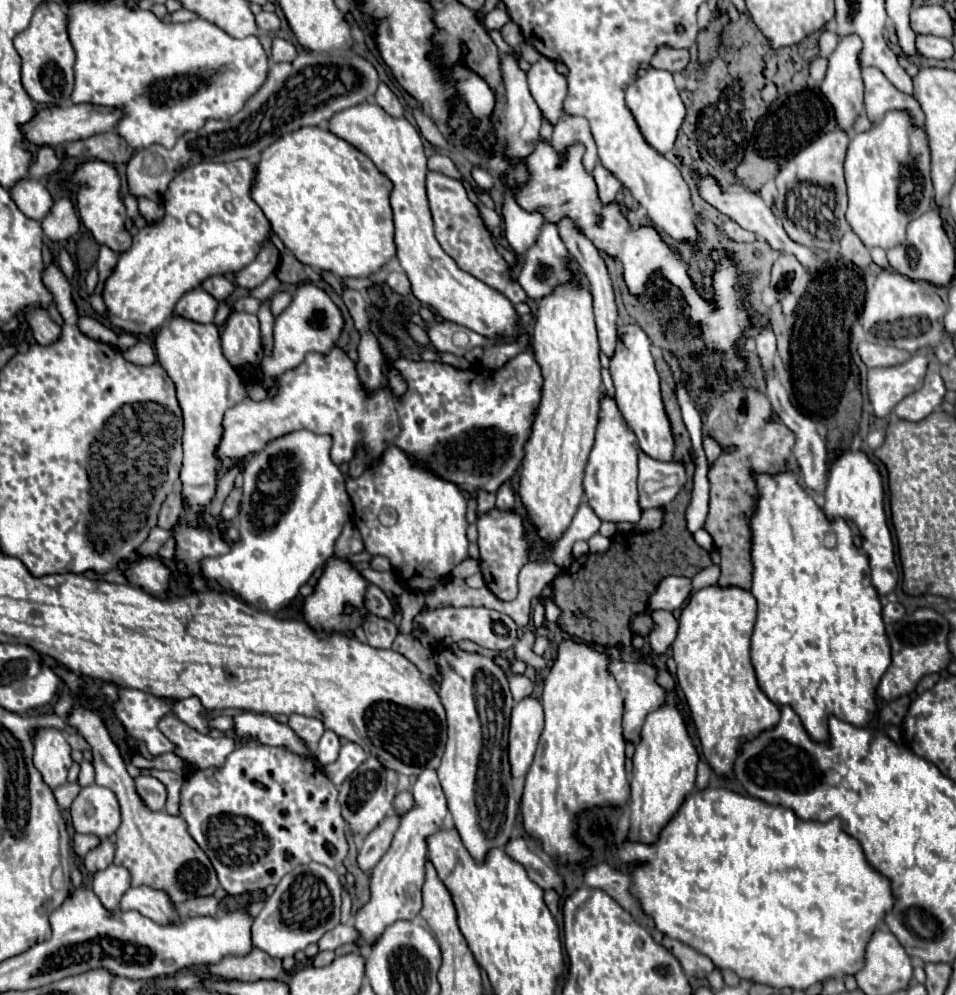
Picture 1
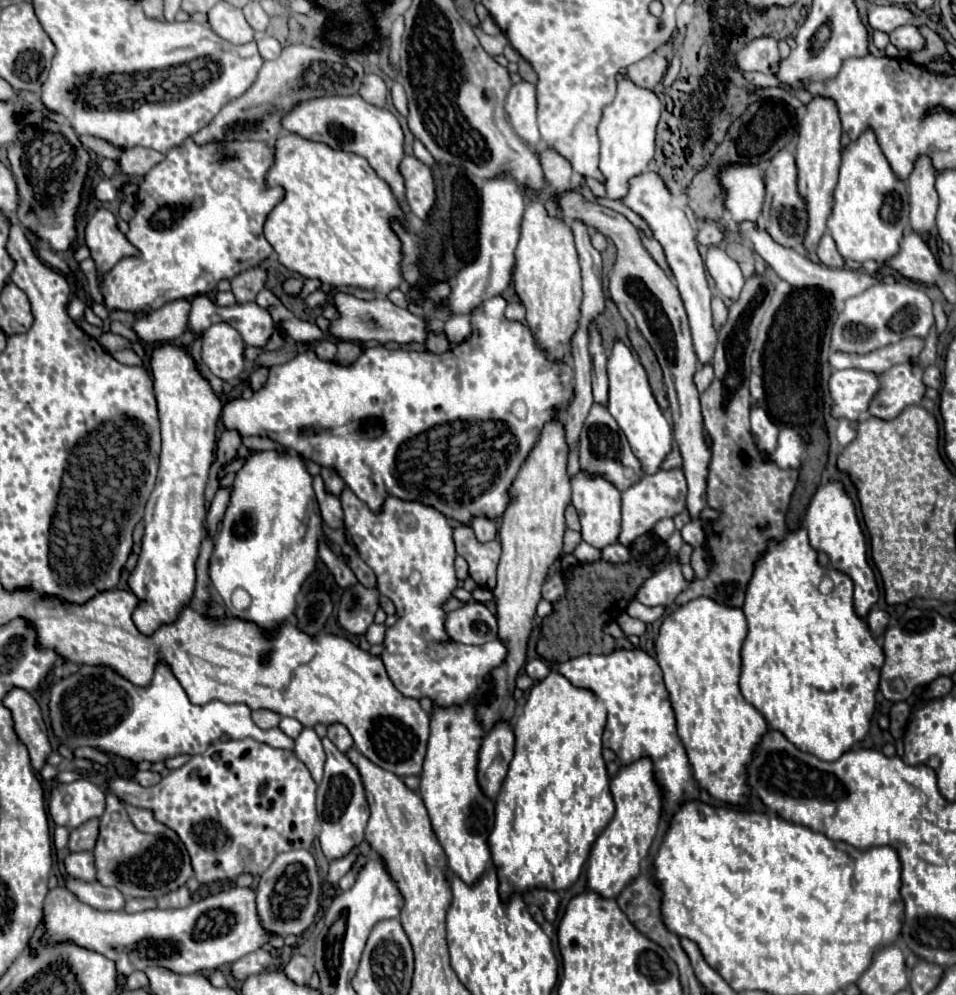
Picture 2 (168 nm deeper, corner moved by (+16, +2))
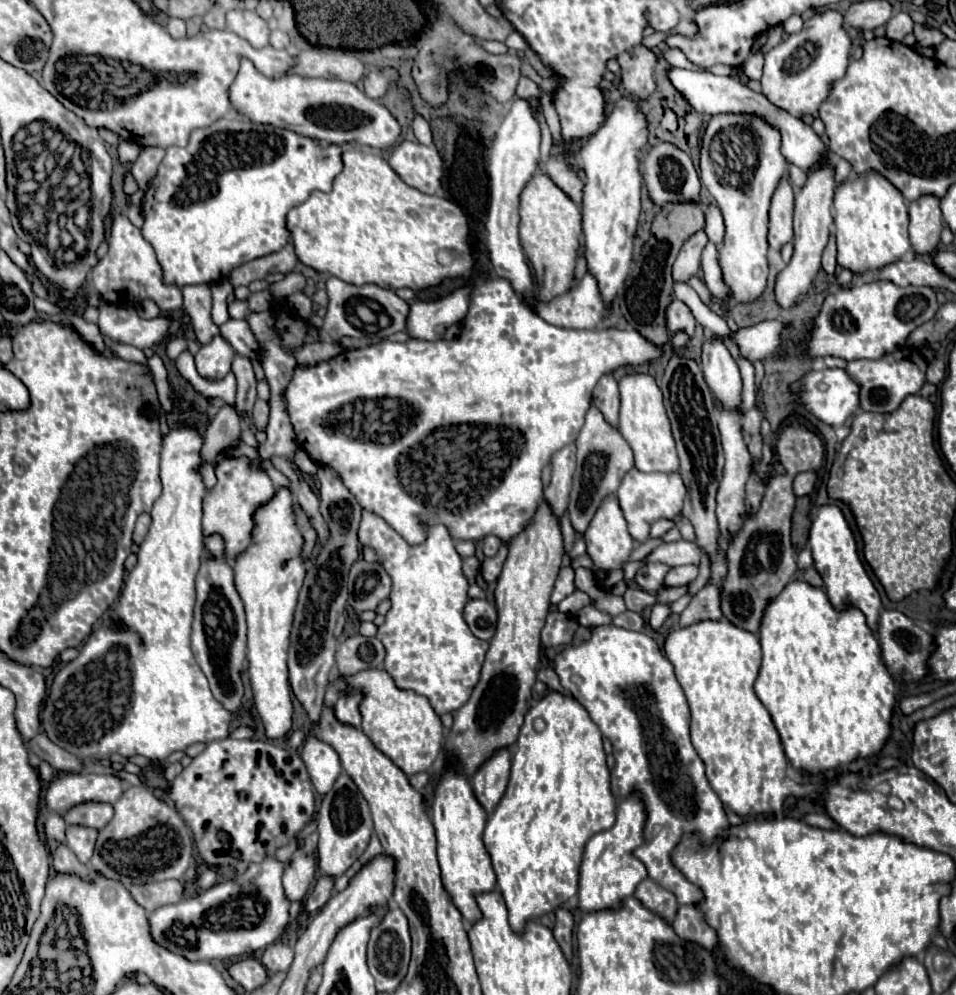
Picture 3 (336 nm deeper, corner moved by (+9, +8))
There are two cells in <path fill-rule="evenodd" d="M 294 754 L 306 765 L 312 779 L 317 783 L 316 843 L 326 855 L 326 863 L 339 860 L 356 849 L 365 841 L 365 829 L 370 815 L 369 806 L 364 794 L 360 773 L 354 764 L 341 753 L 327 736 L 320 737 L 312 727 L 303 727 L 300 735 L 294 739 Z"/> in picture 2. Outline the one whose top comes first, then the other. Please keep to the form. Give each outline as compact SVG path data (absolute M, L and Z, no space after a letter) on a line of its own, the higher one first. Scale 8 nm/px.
M303 727L300 735L294 739L293 750L296 757L306 765L315 783L319 784L323 779L326 762L321 737L312 727Z
M327 736L321 737L322 748L325 751L325 769L322 781L317 784L317 838L316 843L322 847L326 855L326 863L339 860L356 849L365 841L365 829L370 815L369 806L364 794L364 786L360 773L354 764L348 760L345 753L341 753Z

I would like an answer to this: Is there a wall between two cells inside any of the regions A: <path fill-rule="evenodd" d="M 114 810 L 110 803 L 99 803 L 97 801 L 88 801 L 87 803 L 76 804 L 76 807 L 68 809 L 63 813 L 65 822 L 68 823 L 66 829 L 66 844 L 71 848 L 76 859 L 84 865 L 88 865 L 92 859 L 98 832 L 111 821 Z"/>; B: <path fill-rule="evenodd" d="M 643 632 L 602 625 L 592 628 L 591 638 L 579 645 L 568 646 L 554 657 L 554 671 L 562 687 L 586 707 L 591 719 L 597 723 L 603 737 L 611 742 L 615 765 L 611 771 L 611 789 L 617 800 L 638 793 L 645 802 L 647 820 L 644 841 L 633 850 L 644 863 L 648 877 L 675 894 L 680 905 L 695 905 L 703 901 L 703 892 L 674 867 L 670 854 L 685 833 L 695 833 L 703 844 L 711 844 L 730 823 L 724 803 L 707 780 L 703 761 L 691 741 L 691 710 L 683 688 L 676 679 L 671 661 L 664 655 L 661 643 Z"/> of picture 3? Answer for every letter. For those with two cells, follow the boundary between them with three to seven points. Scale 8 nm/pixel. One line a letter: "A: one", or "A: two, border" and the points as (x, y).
A: two, border (68, 825), (79, 824), (88, 826), (94, 828), (97, 832)
B: one

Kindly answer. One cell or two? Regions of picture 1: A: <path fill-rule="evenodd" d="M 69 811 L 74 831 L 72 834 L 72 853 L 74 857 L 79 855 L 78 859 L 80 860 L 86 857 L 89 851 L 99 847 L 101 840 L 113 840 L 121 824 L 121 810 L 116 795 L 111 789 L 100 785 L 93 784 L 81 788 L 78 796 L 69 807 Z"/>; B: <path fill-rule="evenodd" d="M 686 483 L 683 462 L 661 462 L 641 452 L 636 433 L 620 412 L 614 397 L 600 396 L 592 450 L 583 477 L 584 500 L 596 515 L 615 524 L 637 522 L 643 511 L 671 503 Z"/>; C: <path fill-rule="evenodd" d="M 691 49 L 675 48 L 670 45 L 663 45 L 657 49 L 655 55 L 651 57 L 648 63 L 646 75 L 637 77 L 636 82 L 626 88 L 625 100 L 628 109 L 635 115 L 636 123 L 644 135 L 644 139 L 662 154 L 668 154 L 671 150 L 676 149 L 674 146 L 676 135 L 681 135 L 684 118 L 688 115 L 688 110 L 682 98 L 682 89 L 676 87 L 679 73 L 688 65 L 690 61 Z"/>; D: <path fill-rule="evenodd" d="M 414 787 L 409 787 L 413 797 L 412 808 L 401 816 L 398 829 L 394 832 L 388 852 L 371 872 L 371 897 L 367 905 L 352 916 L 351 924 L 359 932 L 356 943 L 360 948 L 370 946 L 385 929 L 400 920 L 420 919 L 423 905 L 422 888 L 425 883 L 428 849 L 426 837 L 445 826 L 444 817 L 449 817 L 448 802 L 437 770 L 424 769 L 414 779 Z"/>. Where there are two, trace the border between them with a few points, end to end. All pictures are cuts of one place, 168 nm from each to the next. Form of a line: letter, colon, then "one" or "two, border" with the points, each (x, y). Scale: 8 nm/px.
A: two, border (74, 832), (95, 834), (100, 840)
B: two, border (641, 452), (638, 455), (637, 462), (636, 488), (638, 494), (637, 503), (642, 511)
C: two, border (648, 65), (669, 70), (676, 78)
D: one

